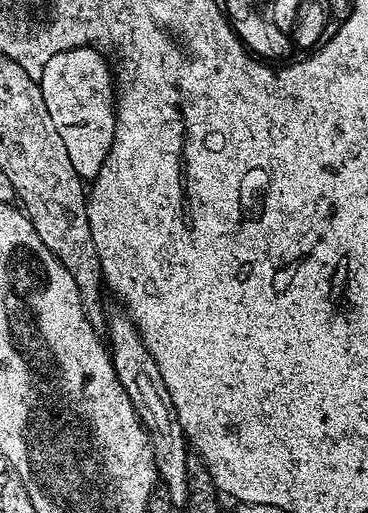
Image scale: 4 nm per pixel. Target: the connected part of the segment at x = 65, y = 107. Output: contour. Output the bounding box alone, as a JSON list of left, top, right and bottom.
[37,47,117,181]

